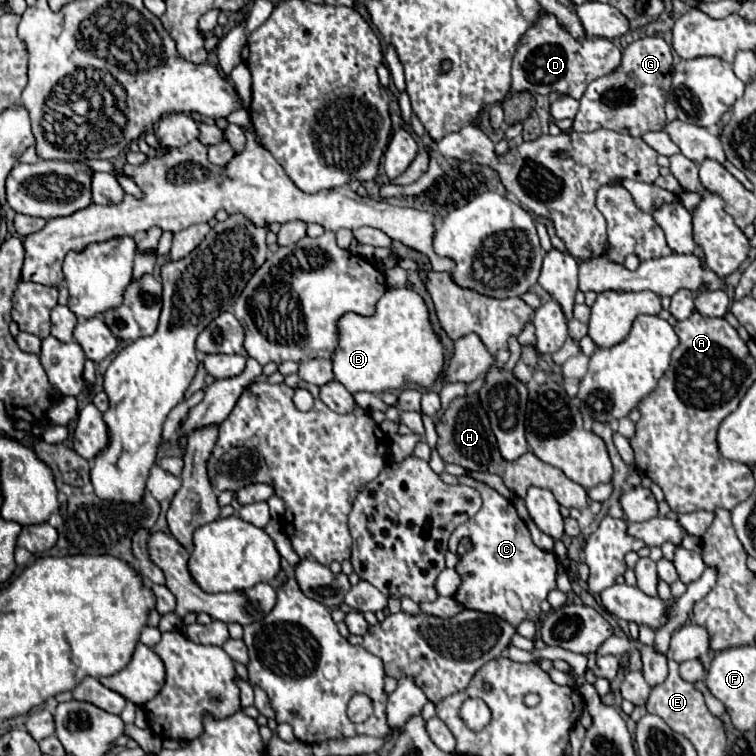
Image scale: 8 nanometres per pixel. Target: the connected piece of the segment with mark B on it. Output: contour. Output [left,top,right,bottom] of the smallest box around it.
[332,286,444,394]

